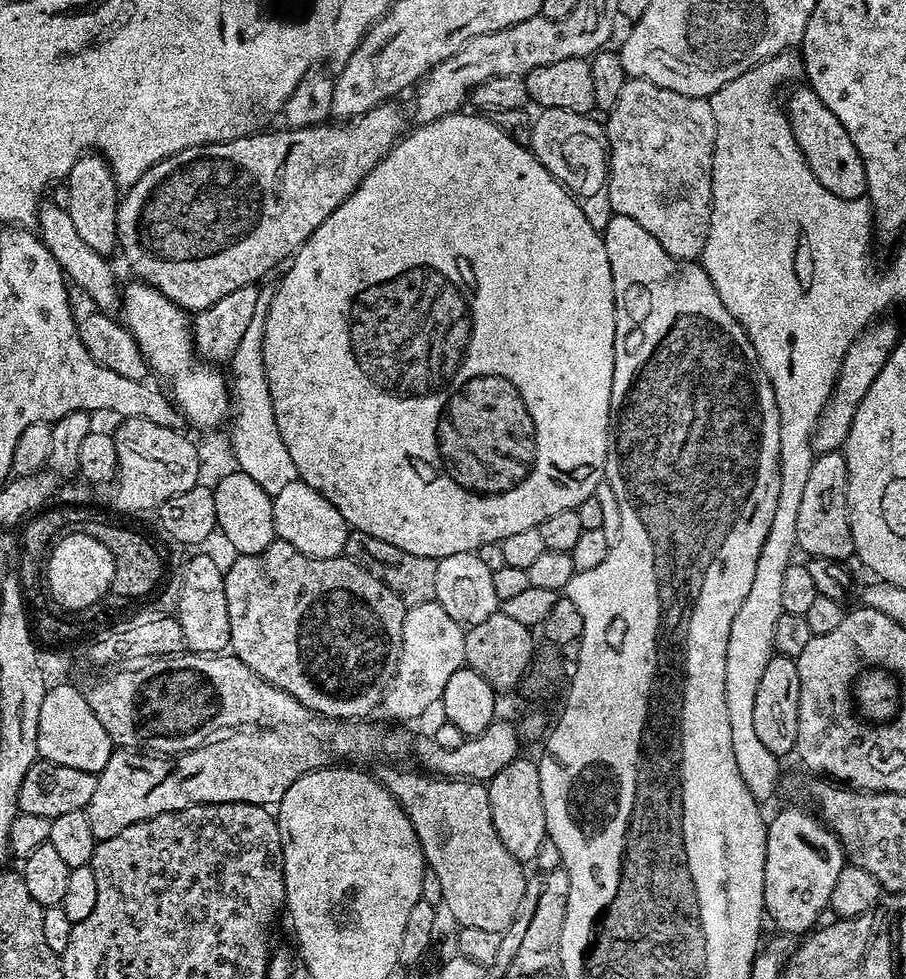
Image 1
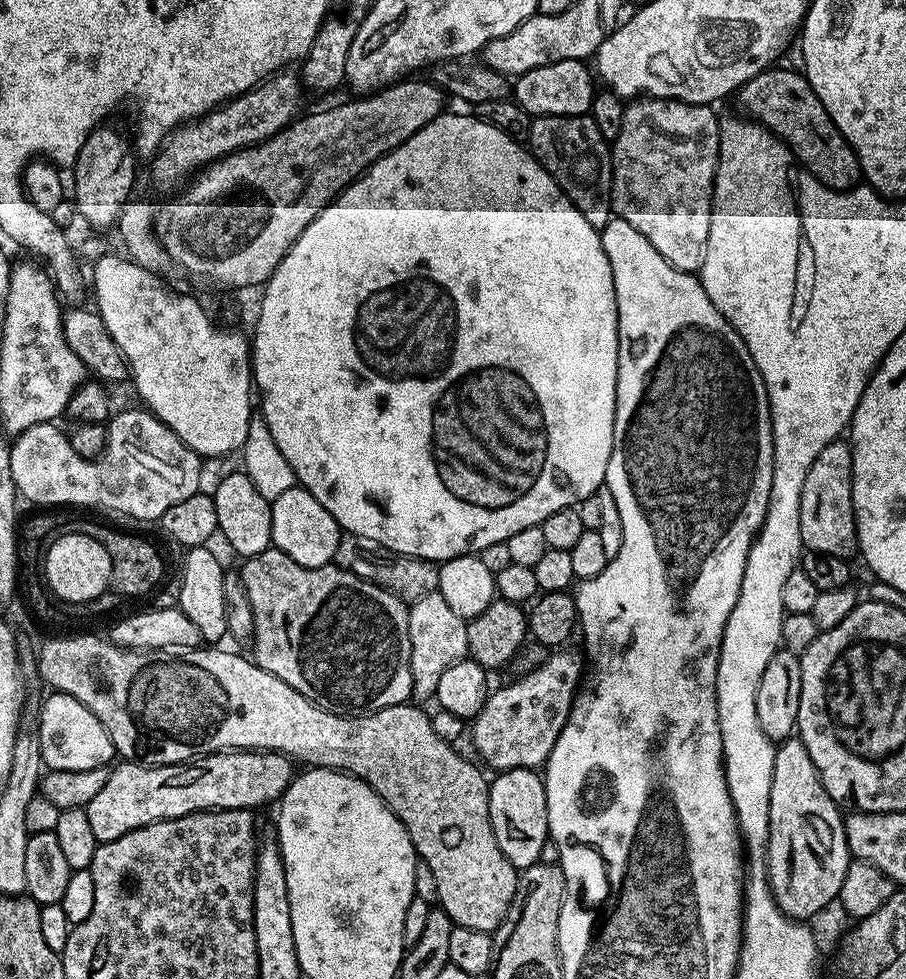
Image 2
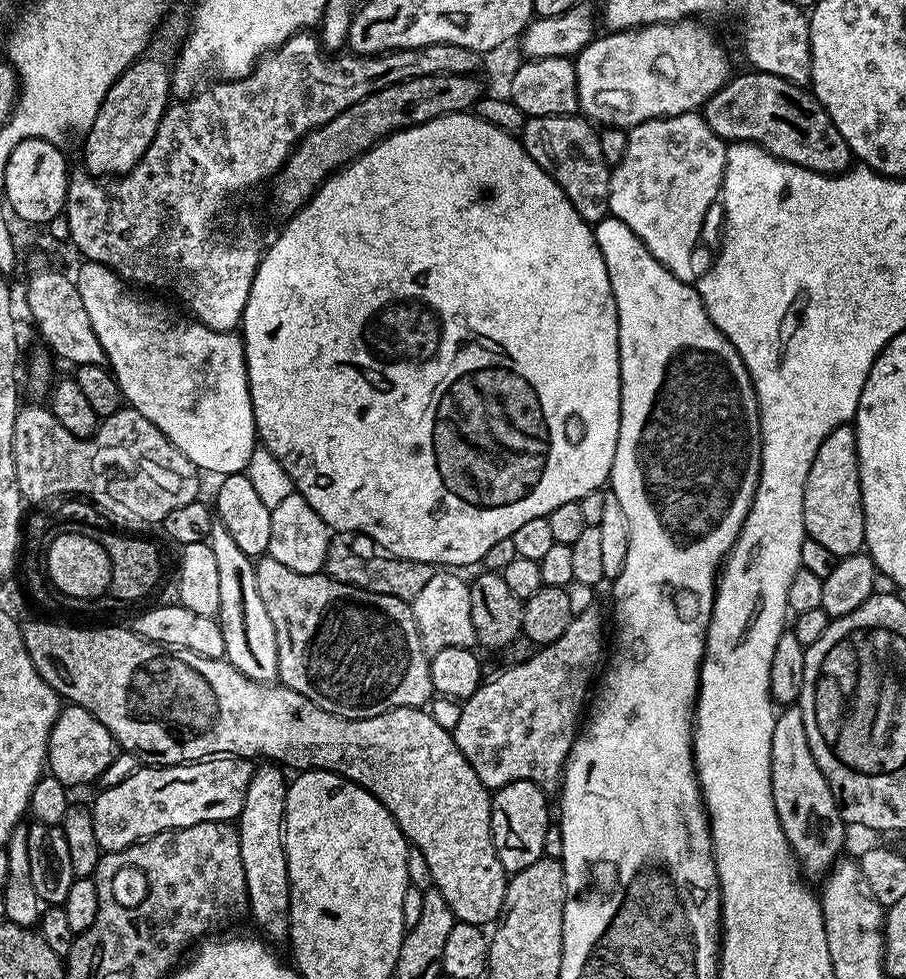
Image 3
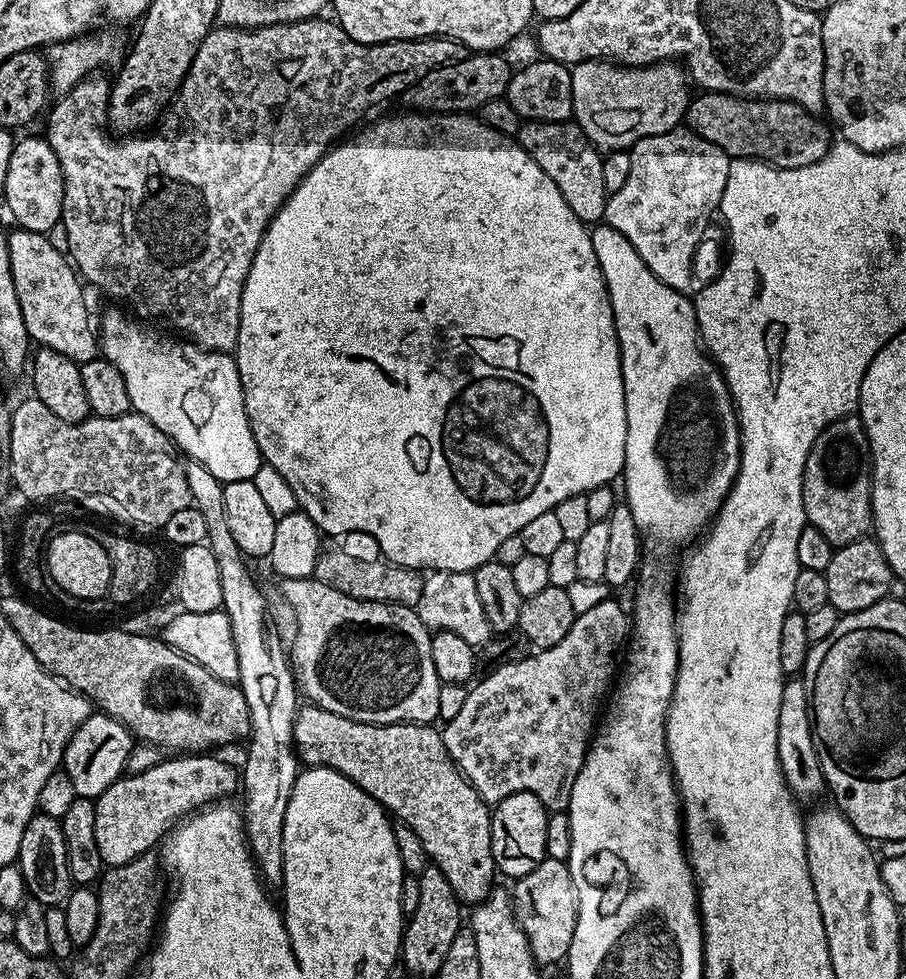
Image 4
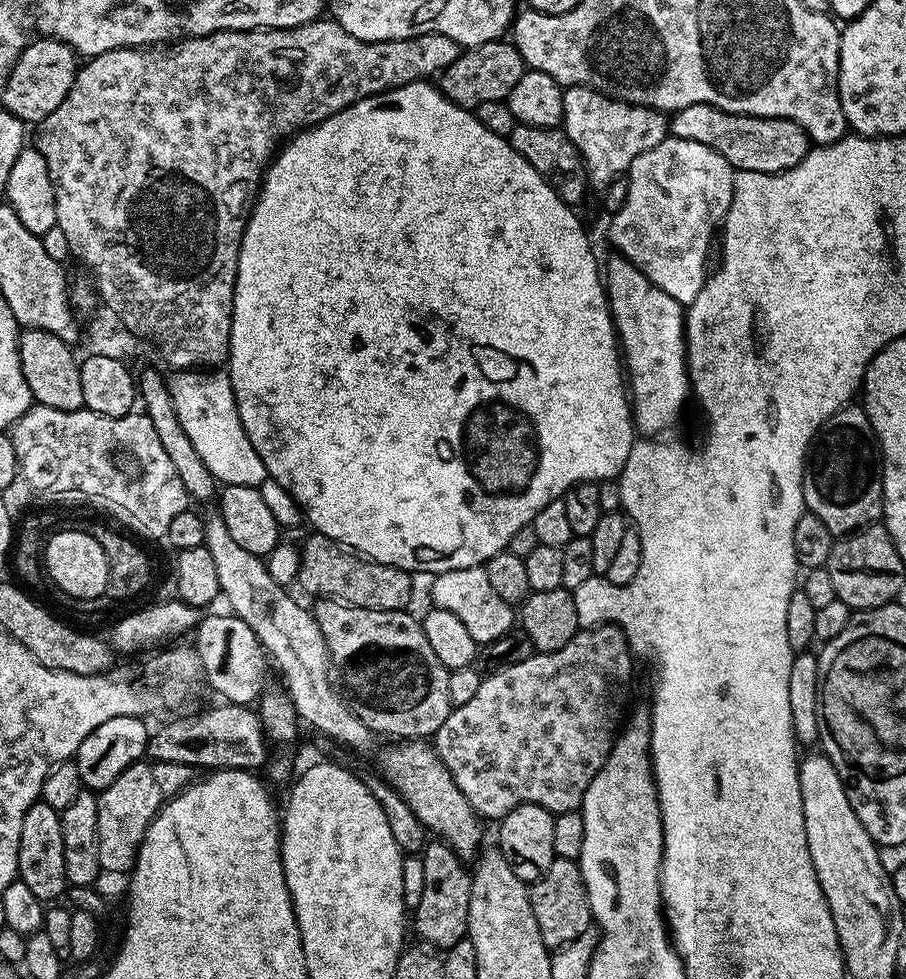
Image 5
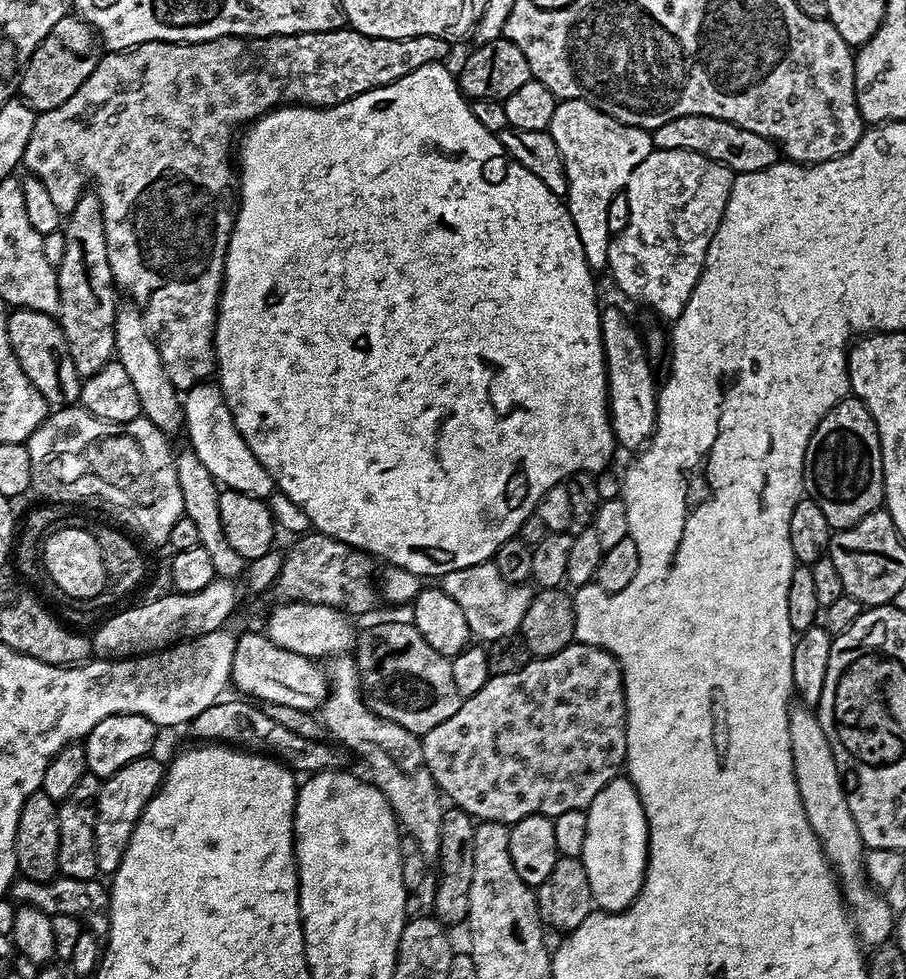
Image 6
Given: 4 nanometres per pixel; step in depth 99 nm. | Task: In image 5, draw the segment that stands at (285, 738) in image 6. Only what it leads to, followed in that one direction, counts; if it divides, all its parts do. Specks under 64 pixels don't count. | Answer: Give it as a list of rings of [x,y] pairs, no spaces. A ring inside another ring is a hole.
[[[221,703],[202,714],[178,718],[162,728],[156,729],[149,735],[146,754],[154,762],[164,761],[176,765],[186,765],[191,768],[204,767],[204,770],[215,770],[217,768],[236,768],[244,771],[255,771],[263,769],[270,756],[266,754],[268,739],[261,726],[259,713],[241,704]]]

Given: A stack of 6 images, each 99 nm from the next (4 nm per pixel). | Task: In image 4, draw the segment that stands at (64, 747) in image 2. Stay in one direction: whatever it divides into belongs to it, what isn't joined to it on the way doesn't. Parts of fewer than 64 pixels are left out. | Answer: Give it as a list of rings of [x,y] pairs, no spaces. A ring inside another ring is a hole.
[[[93,714],[74,730],[70,742],[64,751],[62,771],[68,775],[74,785],[77,796],[85,796],[87,800],[95,800],[110,785],[125,775],[127,759],[134,745],[132,732],[112,716]]]

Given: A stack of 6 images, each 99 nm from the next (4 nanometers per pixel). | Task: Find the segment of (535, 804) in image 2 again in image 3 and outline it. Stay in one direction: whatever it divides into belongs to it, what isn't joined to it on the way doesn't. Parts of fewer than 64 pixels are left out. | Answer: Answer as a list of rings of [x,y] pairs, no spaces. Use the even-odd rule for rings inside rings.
[[[510,782],[495,789],[492,798],[492,837],[498,858],[504,871],[509,874],[520,872],[526,866],[538,862],[544,856],[546,830],[550,823],[548,800],[543,788],[534,782]]]

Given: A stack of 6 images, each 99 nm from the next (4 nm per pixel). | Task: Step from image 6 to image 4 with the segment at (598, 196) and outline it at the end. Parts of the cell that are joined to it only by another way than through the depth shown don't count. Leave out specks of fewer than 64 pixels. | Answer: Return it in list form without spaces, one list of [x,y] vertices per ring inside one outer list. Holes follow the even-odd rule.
[[[601,59],[583,60],[581,64],[571,65],[570,71],[572,74],[572,116],[574,117],[575,123],[579,124],[582,131],[588,135],[588,141],[605,153],[628,150],[642,138],[650,138],[651,136],[673,131],[673,129],[683,121],[684,112],[688,109],[688,101],[690,99],[690,91],[688,92],[688,88],[690,89],[690,84],[686,79],[685,69],[676,62],[661,62],[647,66],[621,66],[615,62]]]

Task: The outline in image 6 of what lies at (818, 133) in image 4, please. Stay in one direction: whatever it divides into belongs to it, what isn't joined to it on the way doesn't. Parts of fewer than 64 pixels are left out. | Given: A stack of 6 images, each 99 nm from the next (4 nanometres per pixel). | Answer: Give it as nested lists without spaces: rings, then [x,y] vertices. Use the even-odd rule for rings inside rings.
[[[686,114],[686,118],[674,118],[674,122],[662,122],[662,126],[651,129],[653,149],[690,150],[694,154],[702,154],[714,162],[724,164],[734,174],[766,170],[781,159],[782,153],[773,142],[762,138],[762,134],[754,134],[750,130],[742,130],[722,118],[710,118],[702,114]]]

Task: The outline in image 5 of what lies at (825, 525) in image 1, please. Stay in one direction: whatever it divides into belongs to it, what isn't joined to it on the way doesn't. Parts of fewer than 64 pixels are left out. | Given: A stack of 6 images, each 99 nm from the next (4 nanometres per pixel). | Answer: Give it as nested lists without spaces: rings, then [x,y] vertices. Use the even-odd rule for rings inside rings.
[[[859,403],[845,404],[816,431],[804,461],[804,506],[807,511],[822,518],[822,522],[826,522],[826,530],[830,530],[836,538],[843,538],[867,524],[877,523],[883,517],[884,466],[880,459],[880,446],[870,418]]]

